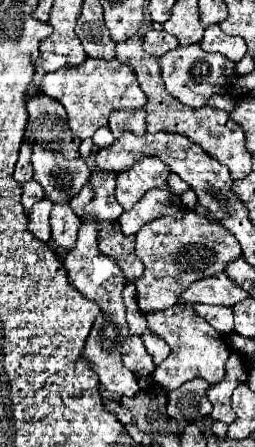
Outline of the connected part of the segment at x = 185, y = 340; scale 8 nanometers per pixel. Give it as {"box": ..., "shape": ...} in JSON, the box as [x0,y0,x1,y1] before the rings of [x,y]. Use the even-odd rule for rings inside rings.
{"box":[146,305,230,391],"shape":[[[190,305],[168,307],[168,311],[156,311],[156,315],[148,315],[146,319],[148,319],[150,333],[164,339],[172,349],[172,353],[156,367],[156,371],[152,375],[156,385],[172,391],[194,377],[202,377],[212,385],[220,383],[224,379],[224,375],[226,375],[224,365],[228,361],[230,349],[228,349],[224,337],[218,331],[214,331],[202,317],[198,317]]]}

